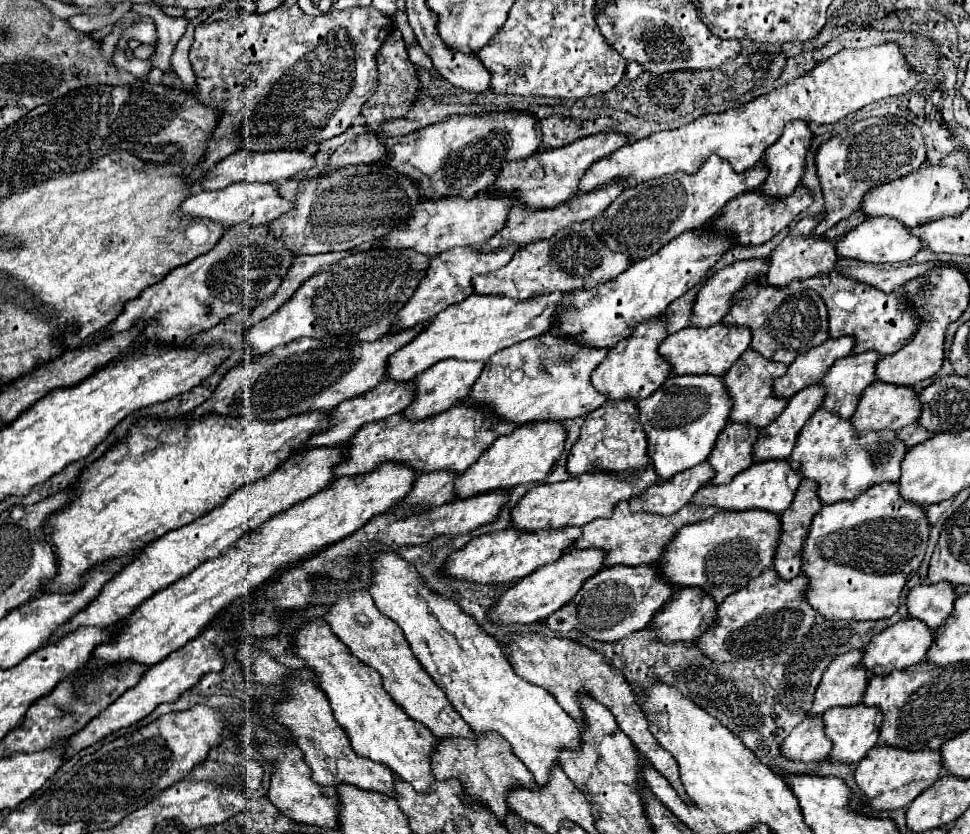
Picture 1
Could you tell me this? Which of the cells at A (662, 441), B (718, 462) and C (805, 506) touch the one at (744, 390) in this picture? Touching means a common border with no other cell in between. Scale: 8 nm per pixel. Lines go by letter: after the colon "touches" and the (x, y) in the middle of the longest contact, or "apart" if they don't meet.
A: touches (728, 396)
B: touches (744, 424)
C: apart

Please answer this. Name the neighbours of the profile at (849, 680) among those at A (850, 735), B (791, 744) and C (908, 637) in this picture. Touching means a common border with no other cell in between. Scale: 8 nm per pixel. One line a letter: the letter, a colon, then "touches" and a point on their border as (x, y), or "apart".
A: touches (839, 706)
B: touches (814, 715)
C: touches (863, 665)

